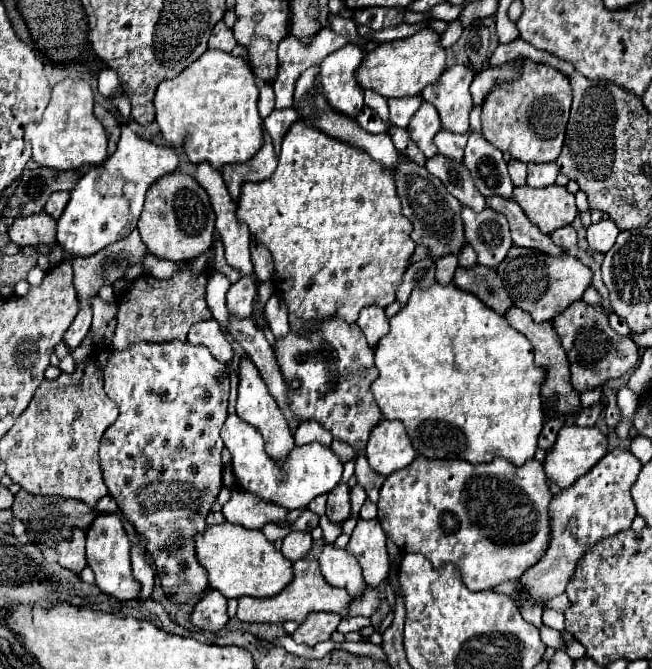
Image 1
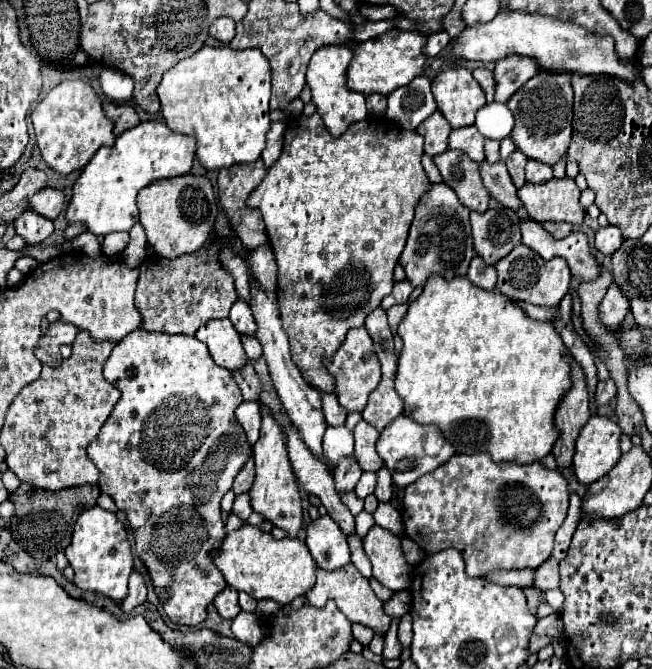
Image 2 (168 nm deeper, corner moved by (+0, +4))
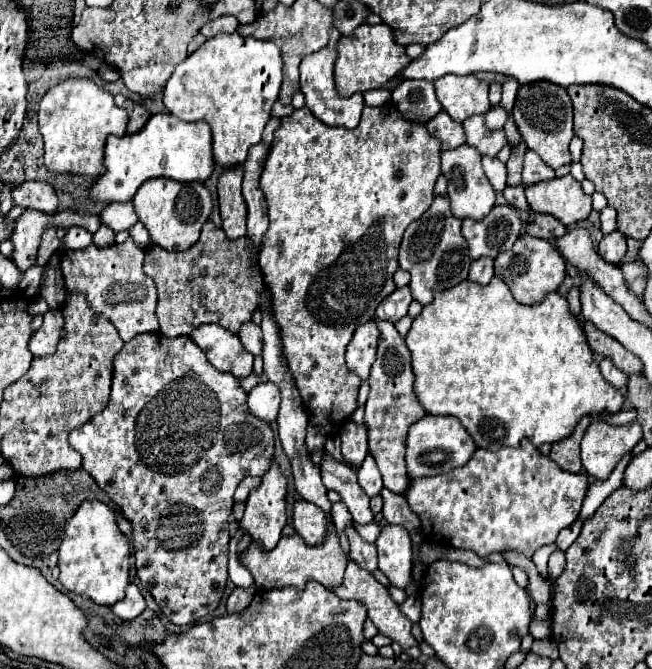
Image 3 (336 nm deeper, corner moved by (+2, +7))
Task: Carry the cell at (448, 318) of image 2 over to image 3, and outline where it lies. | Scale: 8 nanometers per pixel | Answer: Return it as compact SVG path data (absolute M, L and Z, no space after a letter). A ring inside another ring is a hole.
M497 276L487 286L481 286L481 284L465 280L465 282L449 288L449 290L433 292L433 302L427 304L417 318L413 318L413 324L411 324L411 330L405 336L405 342L407 342L407 348L411 350L411 368L413 368L413 374L415 374L413 390L415 390L415 396L419 400L419 404L425 408L427 414L459 418L459 422L465 426L465 430L469 432L469 436L473 438L477 448L499 450L503 446L517 446L523 436L527 436L535 448L539 448L545 442L553 444L557 440L567 438L573 432L573 428L577 426L581 416L585 416L585 414L595 416L601 410L607 410L607 412L615 414L615 412L621 410L621 404L623 404L623 394L617 388L613 388L609 382L603 380L603 376L599 372L599 364L595 360L595 354L591 352L577 318L569 312L567 300L563 296L559 296L557 292L549 294L541 304L527 306L527 304L517 302L513 298L511 290L507 288L507 284L501 278L497 278Z

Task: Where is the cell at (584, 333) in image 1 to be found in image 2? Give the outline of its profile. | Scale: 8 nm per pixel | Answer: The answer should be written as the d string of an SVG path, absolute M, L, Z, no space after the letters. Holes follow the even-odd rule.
M613 281L611 287L607 289L605 299L603 299L601 305L599 305L599 315L601 315L603 323L605 323L605 327L607 327L609 331L615 331L615 329L621 325L621 321L625 319L625 315L629 313L629 309L631 309L629 299L627 299L625 293L619 289L619 285Z

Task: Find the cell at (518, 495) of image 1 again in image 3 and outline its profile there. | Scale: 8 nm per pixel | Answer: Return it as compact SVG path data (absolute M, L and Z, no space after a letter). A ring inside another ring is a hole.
M525 438L517 448L497 452L479 448L461 468L411 480L407 502L419 516L423 538L429 544L473 550L479 558L509 550L531 558L535 550L553 544L561 528L573 524L585 492L585 472L563 472Z

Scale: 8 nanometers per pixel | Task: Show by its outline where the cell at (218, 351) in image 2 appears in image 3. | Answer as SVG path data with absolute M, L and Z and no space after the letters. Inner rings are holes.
M205 324L193 330L191 340L207 354L207 360L221 372L231 372L235 378L249 376L253 356L243 348L237 334L229 334L223 326Z

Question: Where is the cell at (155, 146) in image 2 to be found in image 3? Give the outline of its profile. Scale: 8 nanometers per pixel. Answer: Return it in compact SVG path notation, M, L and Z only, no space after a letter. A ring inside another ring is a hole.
M153 114L135 134L109 136L103 152L103 174L87 188L93 204L129 204L137 188L151 178L171 178L177 182L205 182L213 172L211 128L207 122L185 124L171 114Z

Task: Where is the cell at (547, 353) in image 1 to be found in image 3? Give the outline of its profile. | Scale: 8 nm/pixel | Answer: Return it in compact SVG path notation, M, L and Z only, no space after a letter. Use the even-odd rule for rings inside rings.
M589 416L581 418L581 422L575 426L571 438L565 438L565 440L555 442L555 444L551 446L549 458L551 458L561 470L565 470L565 472L579 472L579 470L581 470L581 458L579 458L581 448L579 448L579 442L581 442L581 438L583 438L589 422L591 422Z

